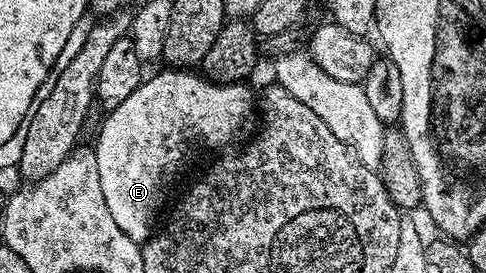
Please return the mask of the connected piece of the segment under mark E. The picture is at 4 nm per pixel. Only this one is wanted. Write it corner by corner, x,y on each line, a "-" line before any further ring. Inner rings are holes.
163,68
160,74
148,77
133,92
133,96
129,96
125,100
125,104
121,104
116,110
110,111
106,115
107,119
103,122
103,127
99,130
99,139
93,143
93,149
97,156
97,173
101,176
101,193
105,195
105,204
109,208
109,213
113,216
113,220
117,223
117,228
121,228
121,232
125,232
125,236
129,236
129,240
140,244
147,241
153,233
151,225
155,222
155,217
159,214
159,209
163,206
163,201
167,198
167,189
175,182
175,177
179,174
179,169
183,166
183,161
187,158
187,153
194,148
195,145
204,146
207,150
215,150
218,146
227,146
243,129
247,126
247,121
254,115
257,110
256,103
251,102
250,85
241,82
213,82
210,78
199,72
192,72
187,68

